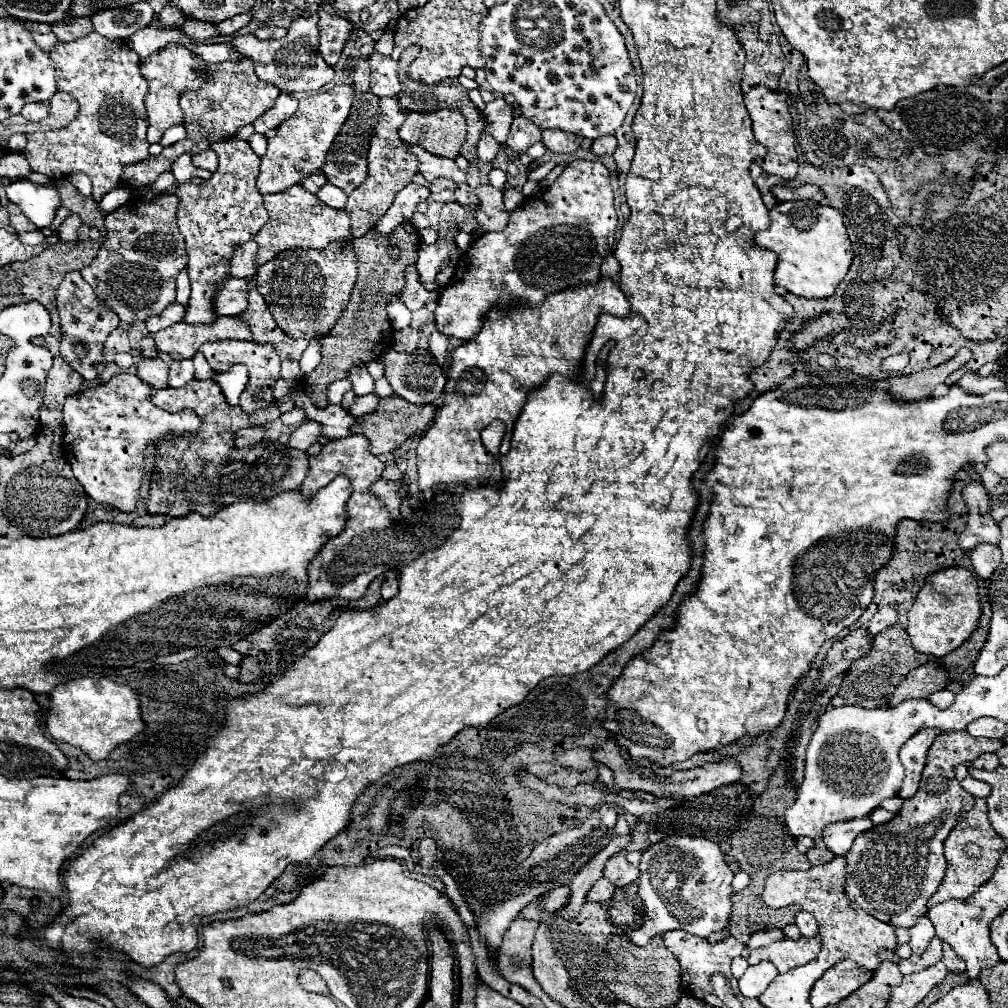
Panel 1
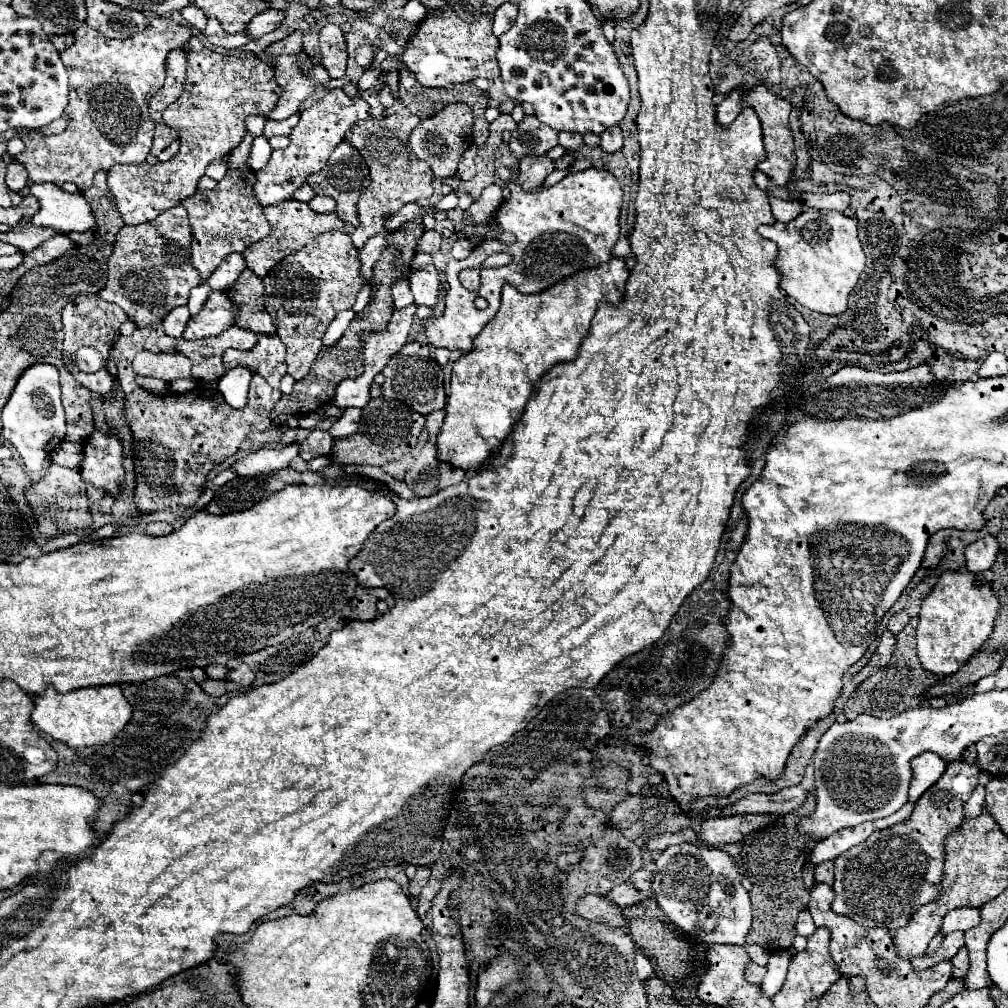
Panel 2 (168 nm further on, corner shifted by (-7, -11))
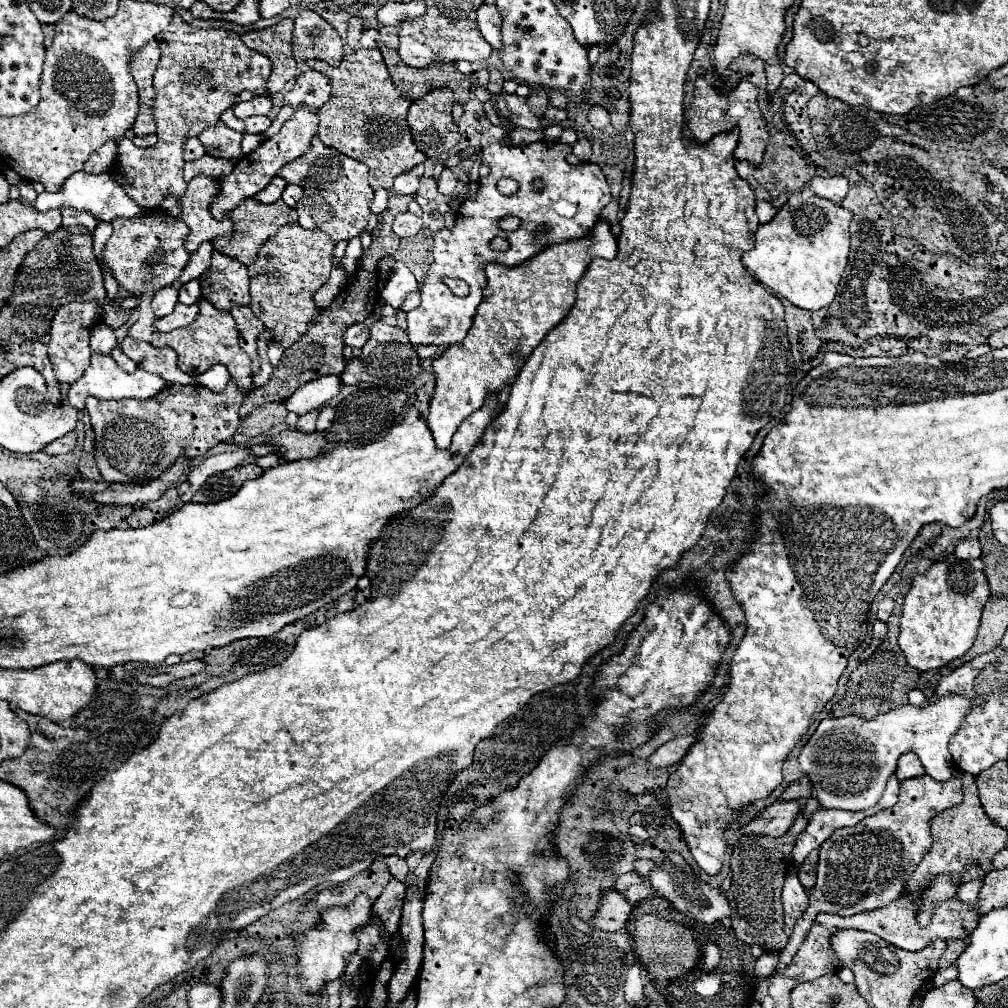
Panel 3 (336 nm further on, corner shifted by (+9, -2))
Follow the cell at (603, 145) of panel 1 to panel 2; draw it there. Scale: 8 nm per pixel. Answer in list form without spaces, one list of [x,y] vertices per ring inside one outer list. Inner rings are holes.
[[[618,127],[604,131],[604,135],[600,135],[600,139],[602,139],[602,149],[606,153],[616,153],[622,149],[622,131]]]

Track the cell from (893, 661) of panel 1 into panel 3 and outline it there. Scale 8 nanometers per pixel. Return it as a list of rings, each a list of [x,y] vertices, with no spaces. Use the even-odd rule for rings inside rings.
[[[894,614],[890,618],[890,632],[886,634],[884,642],[878,646],[878,650],[866,660],[860,664],[860,668],[856,668],[852,674],[850,674],[850,680],[848,680],[848,692],[846,692],[846,698],[832,708],[832,714],[834,716],[848,716],[848,714],[856,714],[864,720],[872,720],[896,706],[904,706],[908,704],[908,692],[912,688],[916,688],[918,684],[918,678],[920,674],[910,668],[906,664],[906,658],[904,654],[900,652],[900,646],[898,646],[898,634],[892,632],[892,620],[898,622],[898,614]]]

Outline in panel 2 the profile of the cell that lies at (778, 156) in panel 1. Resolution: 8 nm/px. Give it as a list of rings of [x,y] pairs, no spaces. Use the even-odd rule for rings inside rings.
[[[754,87],[754,89],[737,88],[729,92],[725,99],[718,105],[720,111],[716,111],[716,119],[720,125],[728,127],[738,116],[744,107],[752,107],[760,121],[762,121],[762,131],[764,131],[764,147],[766,147],[766,161],[764,161],[764,173],[776,183],[776,185],[786,185],[792,175],[794,175],[794,167],[796,167],[796,155],[794,155],[794,137],[790,131],[790,123],[788,123],[788,115],[792,105],[786,99],[774,97],[766,87]]]

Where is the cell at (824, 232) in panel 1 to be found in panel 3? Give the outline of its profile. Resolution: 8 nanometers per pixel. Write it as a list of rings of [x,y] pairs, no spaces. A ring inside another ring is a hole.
[[[796,192],[788,198],[788,202],[778,210],[778,214],[768,224],[758,226],[756,244],[750,252],[742,256],[742,264],[762,286],[770,288],[774,294],[780,294],[794,306],[810,312],[820,310],[834,300],[836,286],[846,268],[846,260],[850,254],[850,220],[852,210],[818,196],[804,198],[802,194]]]

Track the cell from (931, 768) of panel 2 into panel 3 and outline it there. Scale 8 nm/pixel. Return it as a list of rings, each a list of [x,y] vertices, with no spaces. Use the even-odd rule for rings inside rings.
[[[908,752],[908,754],[902,754],[900,760],[898,760],[898,768],[896,768],[896,776],[898,780],[908,780],[908,778],[918,778],[924,774],[924,766],[920,764],[918,756]]]

